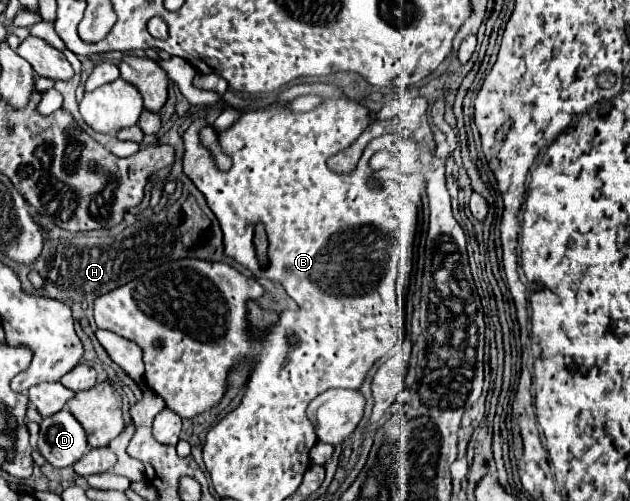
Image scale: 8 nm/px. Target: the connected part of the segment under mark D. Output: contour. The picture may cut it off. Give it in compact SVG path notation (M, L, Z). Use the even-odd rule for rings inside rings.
M63 407L55 415L43 419L39 431L39 451L55 469L77 463L87 449L85 429L69 409Z

